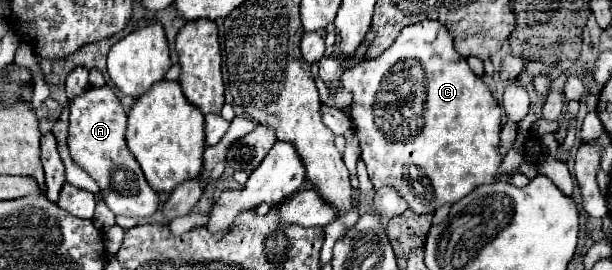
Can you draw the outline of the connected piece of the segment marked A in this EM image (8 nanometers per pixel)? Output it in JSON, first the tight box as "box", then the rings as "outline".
{"box":[68,85,160,217],"outline":[[[104,85],[98,89],[88,89],[84,95],[76,97],[70,105],[70,133],[68,147],[76,165],[90,173],[102,189],[102,197],[114,215],[134,215],[150,217],[160,207],[160,195],[146,183],[142,169],[126,147],[126,113],[118,101],[112,87]]]}

